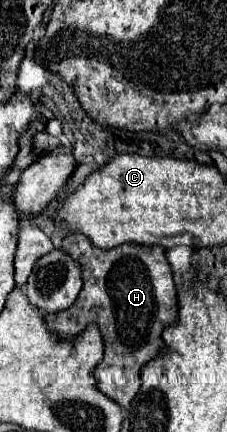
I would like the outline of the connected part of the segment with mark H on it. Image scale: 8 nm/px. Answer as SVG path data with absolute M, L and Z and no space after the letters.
M82 235L66 237L62 241L62 247L68 249L72 257L76 257L76 261L82 263L84 287L72 307L60 313L48 313L46 323L56 335L64 335L66 339L72 335L78 335L88 323L96 323L100 327L100 333L106 345L106 355L94 371L98 379L98 389L124 407L134 399L134 395L140 389L140 367L146 361L154 359L160 353L160 345L164 345L160 339L162 329L176 319L176 287L174 287L170 265L164 257L164 249L158 245L148 247L148 245L138 245L138 243L126 243L114 249L100 249L88 243L88 239Z

